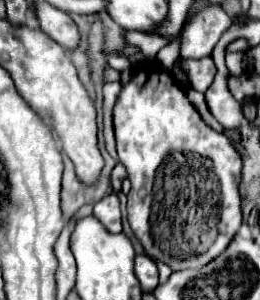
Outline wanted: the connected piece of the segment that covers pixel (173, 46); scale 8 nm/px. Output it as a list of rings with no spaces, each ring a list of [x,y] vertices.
[[[174,40],[171,44],[168,44],[161,49],[157,55],[156,60],[163,65],[166,69],[172,69],[175,61],[180,56],[180,42]]]

